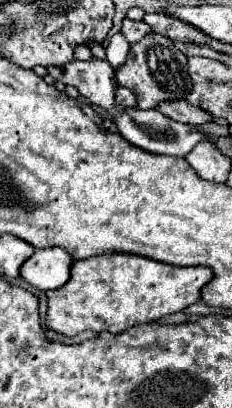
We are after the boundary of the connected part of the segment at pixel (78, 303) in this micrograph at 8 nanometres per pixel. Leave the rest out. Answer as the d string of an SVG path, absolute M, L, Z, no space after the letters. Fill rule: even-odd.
M106 253L88 257L72 265L70 281L64 287L48 291L46 321L50 329L68 337L88 329L122 333L134 325L184 311L200 299L200 289L212 277L212 269L206 267L174 267L140 255Z

